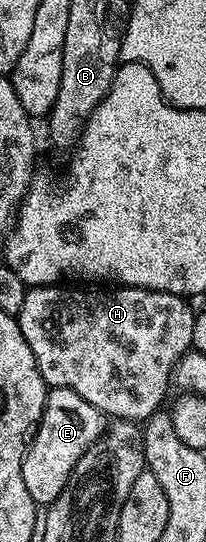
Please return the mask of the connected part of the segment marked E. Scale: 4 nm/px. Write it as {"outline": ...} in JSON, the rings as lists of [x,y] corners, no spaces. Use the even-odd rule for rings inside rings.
{"outline":[[[53,388],[47,393],[47,405],[39,420],[39,427],[27,445],[27,453],[21,466],[21,478],[25,478],[25,490],[36,506],[50,506],[65,490],[71,471],[86,452],[95,447],[100,436],[107,431],[108,417],[97,410],[81,394],[68,388]]]}

